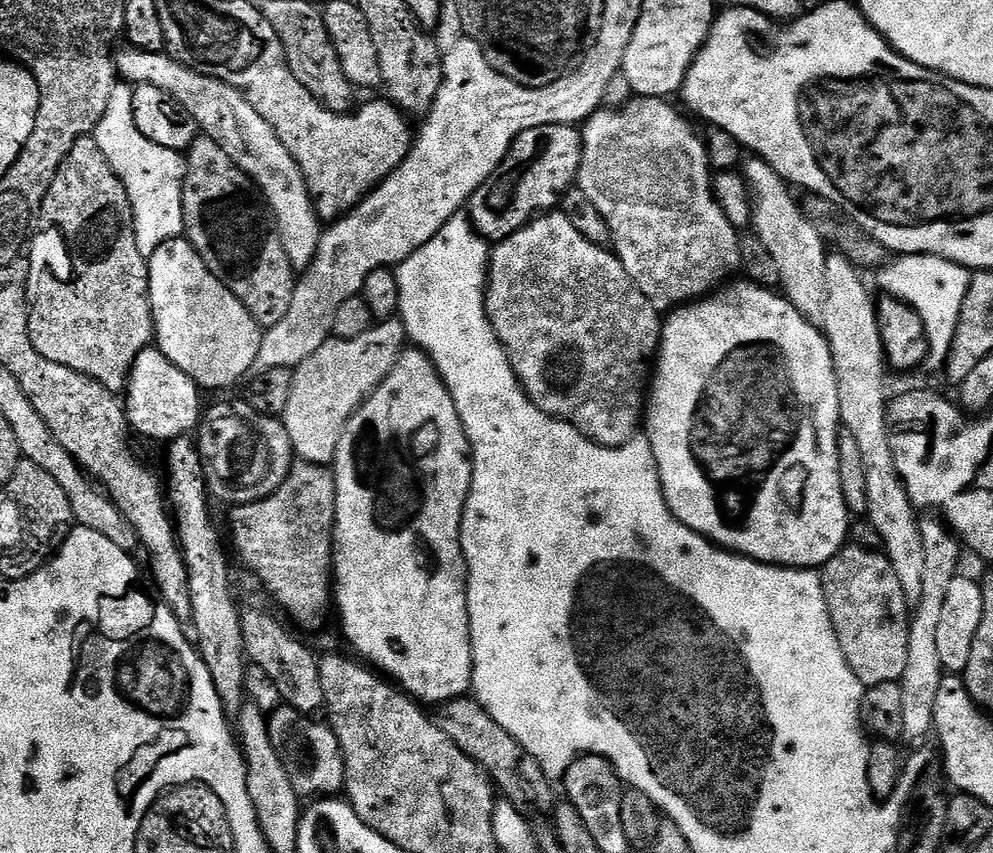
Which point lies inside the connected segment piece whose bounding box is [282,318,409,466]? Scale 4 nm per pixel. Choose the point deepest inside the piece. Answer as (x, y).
(329, 387)

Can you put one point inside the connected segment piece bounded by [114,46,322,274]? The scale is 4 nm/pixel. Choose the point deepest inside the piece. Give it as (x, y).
(220, 111)

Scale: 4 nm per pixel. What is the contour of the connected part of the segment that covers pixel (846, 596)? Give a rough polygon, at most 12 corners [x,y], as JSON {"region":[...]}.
{"region":[[845,546],[820,581],[865,689],[898,682],[912,616],[880,550]]}

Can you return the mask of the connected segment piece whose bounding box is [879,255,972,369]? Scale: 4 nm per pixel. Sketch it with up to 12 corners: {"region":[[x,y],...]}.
{"region":[[901,255],[879,276],[928,335],[927,367],[943,369],[969,269]]}

